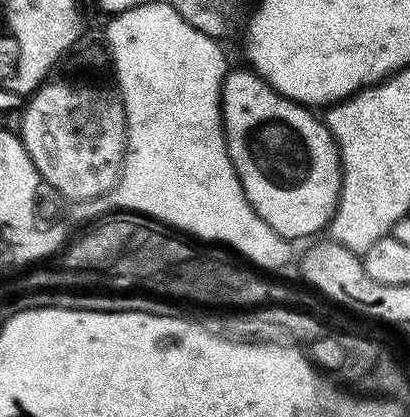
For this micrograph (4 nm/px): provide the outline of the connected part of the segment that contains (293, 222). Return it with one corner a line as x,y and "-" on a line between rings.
230,69
226,73
225,83
221,85
221,122
225,126
227,152
231,156
233,167
239,176
247,200
251,204
251,208
255,208
255,212
260,218
271,228
275,228
275,232
279,232
279,236
290,240
309,238
312,234
319,233
320,230
324,231
332,222
334,214
337,213
337,202
341,199
341,153
337,151
337,141
334,140
333,133
329,131
329,127
325,125
324,121
318,115
317,118
313,115
316,113
310,107
302,106
299,102
284,98
274,86
268,86
258,74
254,74
252,69
244,69

